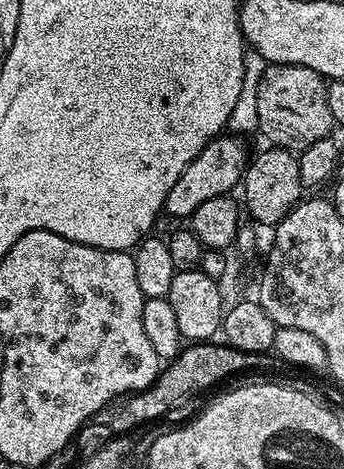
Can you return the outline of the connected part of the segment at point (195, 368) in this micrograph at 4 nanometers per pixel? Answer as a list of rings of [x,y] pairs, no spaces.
[[[196,341],[185,346],[175,359],[161,370],[155,383],[145,391],[137,391],[128,396],[126,409],[112,424],[111,430],[116,433],[132,433],[145,425],[152,425],[155,419],[169,419],[169,424],[180,425],[191,420],[197,414],[196,402],[203,391],[211,389],[215,383],[236,375],[239,371],[272,371],[271,378],[283,380],[286,364],[272,353],[240,351],[223,341]]]

